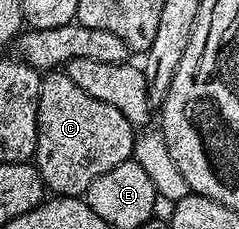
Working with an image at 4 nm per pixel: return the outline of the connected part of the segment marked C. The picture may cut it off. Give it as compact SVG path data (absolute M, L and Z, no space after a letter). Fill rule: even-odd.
M49 72L41 79L37 109L37 153L35 165L45 181L46 191L63 198L79 198L95 176L111 172L133 157L135 128L111 104L87 96L63 72Z

